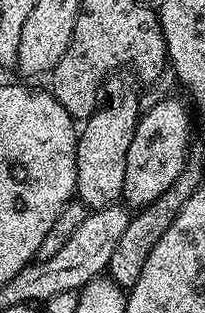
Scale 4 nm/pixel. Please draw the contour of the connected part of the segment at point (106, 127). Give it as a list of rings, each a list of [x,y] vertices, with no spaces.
[[[115,88],[107,105],[100,107],[82,125],[75,142],[75,161],[77,162],[77,178],[75,190],[77,200],[87,210],[106,208],[114,204],[123,195],[125,182],[125,158],[129,150],[129,142],[139,123],[141,109],[139,97],[127,88]]]

